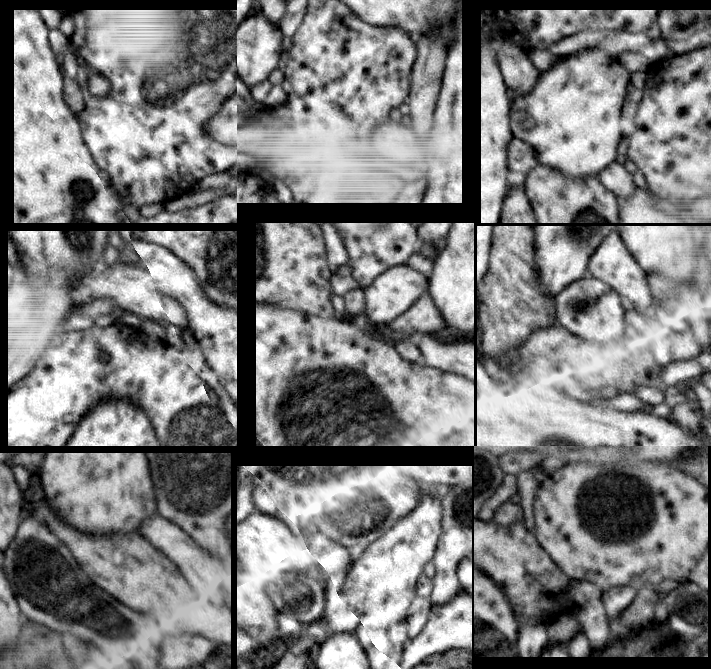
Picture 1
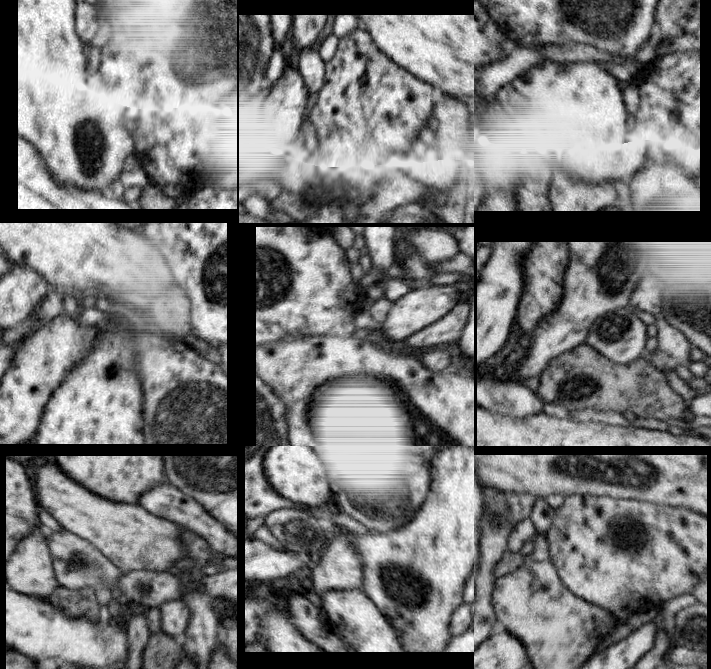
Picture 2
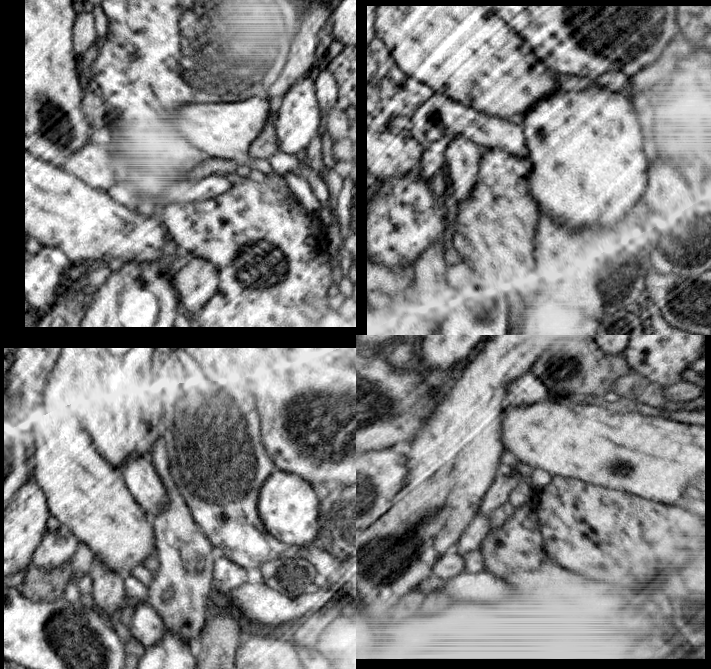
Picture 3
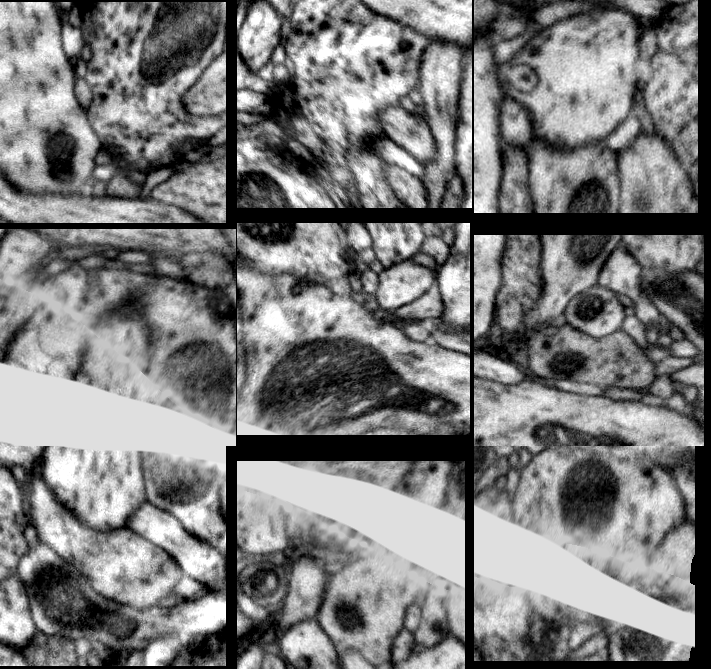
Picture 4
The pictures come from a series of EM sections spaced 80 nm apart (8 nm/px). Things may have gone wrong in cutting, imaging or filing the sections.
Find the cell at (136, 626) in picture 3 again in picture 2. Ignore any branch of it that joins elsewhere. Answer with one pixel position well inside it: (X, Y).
(175, 619)

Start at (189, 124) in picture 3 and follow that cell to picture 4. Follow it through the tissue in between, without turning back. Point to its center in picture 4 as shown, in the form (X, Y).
(219, 87)

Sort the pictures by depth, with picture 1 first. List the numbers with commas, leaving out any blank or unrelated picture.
1, 4, 2, 3

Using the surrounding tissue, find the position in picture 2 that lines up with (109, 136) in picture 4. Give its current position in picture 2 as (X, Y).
(146, 136)

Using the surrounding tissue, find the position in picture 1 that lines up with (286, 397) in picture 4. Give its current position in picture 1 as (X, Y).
(302, 424)

